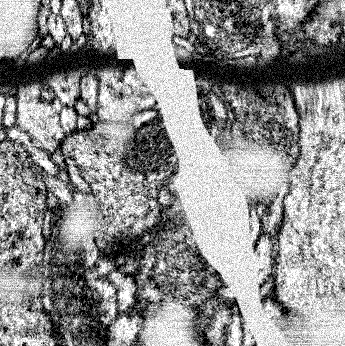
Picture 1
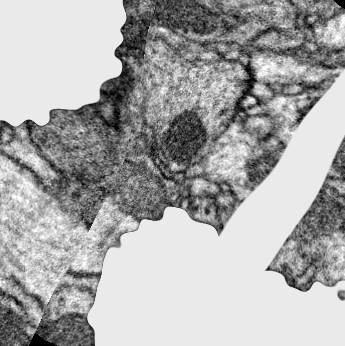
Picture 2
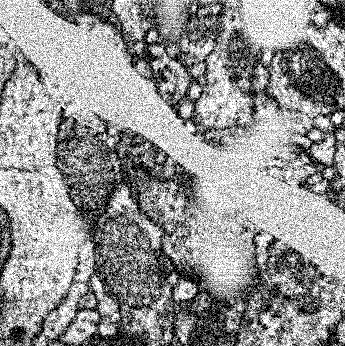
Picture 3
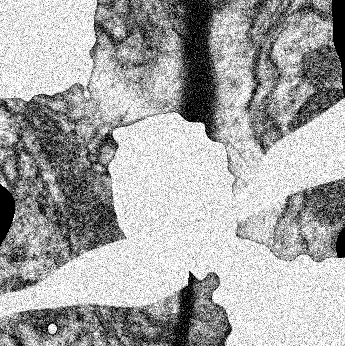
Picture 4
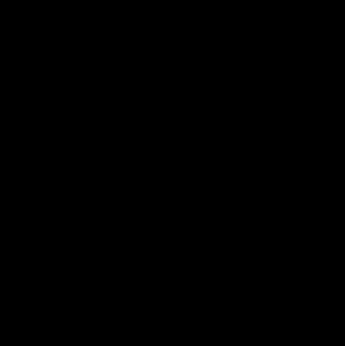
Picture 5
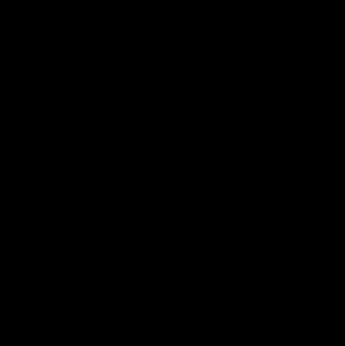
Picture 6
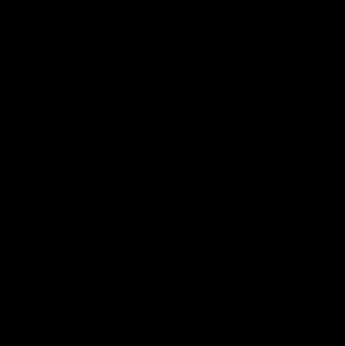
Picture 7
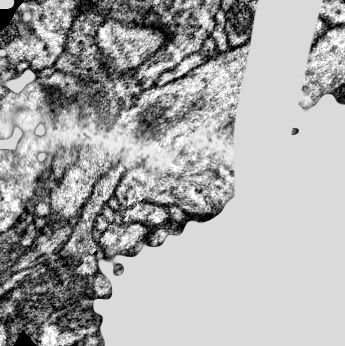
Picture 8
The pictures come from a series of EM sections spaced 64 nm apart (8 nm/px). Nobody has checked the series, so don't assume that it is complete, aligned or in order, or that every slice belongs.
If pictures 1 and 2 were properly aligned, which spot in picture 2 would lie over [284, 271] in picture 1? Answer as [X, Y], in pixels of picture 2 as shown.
[7, 166]

